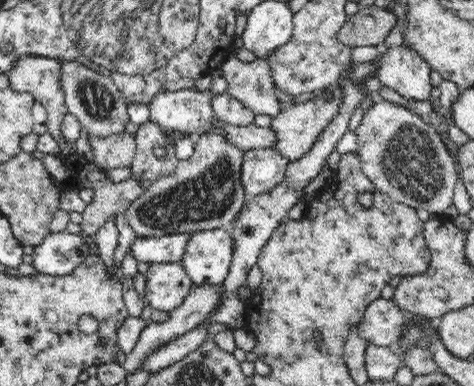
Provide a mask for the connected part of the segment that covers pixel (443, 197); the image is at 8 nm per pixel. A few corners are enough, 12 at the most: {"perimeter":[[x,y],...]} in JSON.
{"perimeter":[[382,98],[356,128],[376,190],[440,216],[458,164],[426,124]]}

